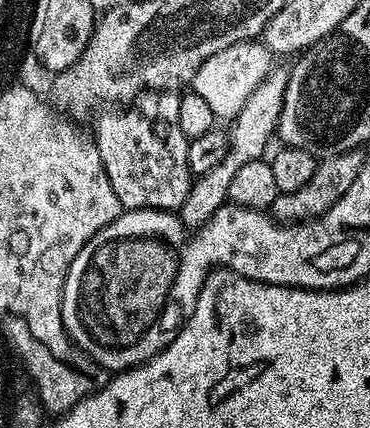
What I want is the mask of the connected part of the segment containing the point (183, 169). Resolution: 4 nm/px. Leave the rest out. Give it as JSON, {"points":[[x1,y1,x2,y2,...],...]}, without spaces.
{"points":[[142,91,131,103,119,109,104,109,96,119,94,142,102,157,106,177,118,193,121,208,129,211,171,211,175,212,186,201,194,182,188,164,188,140,182,133,178,111,181,96,174,91]]}

